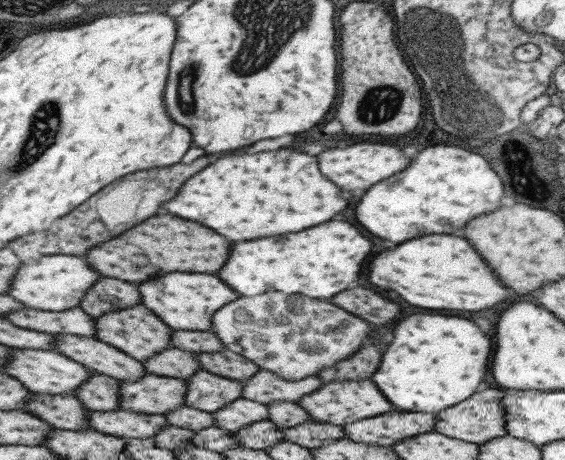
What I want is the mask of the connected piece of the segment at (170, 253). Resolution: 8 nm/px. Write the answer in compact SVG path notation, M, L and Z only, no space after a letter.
M157 214L133 226L119 238L113 238L105 244L98 242L83 258L87 259L89 268L97 271L101 277L139 284L161 276L163 272L217 272L229 258L229 246L231 244L227 240L197 222L187 222L169 214Z

